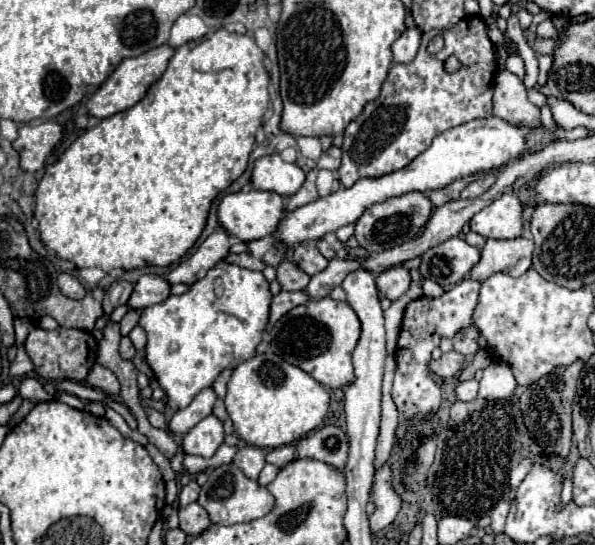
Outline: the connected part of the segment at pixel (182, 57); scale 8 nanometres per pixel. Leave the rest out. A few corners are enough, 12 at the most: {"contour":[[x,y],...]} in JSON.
{"contour":[[252,35],[178,47],[36,189],[82,267],[168,267],[248,165]]}

